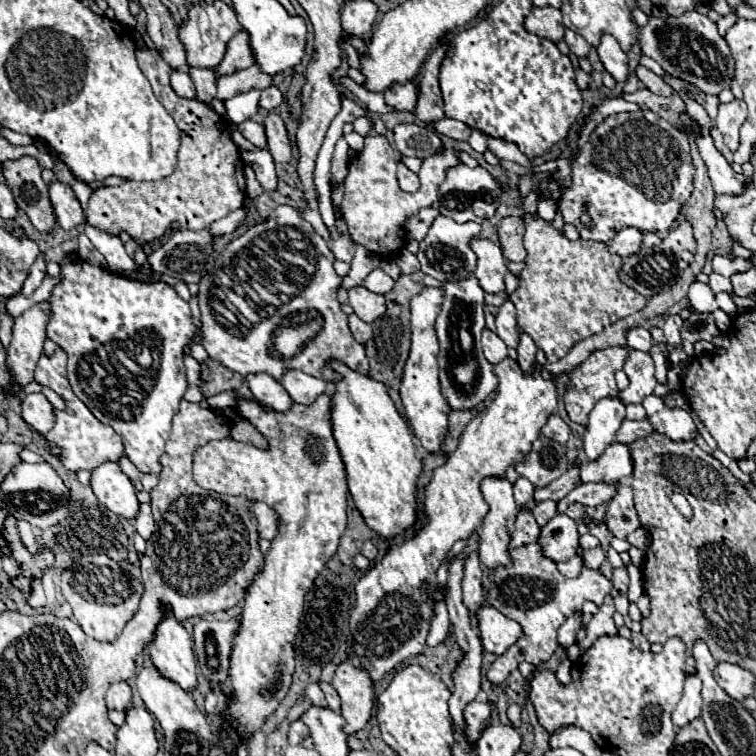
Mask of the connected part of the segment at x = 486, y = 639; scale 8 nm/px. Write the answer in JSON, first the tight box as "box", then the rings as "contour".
{"box":[477,607,521,655],"contour":[[[479,607],[477,619],[483,651],[503,655],[521,635],[521,625],[505,619],[505,615],[493,611],[493,607]]]}

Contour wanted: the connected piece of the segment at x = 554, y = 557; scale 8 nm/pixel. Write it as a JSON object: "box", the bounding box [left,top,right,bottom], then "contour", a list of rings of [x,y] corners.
{"box":[537,515,579,563],"contour":[[[555,515],[545,527],[541,527],[537,543],[541,545],[541,551],[547,559],[555,563],[567,561],[575,555],[579,545],[577,523],[567,515]]]}

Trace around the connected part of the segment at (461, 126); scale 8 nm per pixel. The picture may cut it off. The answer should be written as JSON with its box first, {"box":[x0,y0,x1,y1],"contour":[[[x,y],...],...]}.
{"box":[427,119,471,141],"contour":[[[441,119],[441,121],[429,123],[427,127],[445,135],[445,137],[449,137],[449,139],[455,139],[455,141],[467,141],[469,135],[471,135],[471,129],[465,123],[455,121],[455,119]]]}

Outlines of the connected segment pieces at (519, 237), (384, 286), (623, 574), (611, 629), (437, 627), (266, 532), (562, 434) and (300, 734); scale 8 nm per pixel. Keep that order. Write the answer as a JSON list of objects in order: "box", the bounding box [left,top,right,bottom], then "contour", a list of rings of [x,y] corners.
[{"box":[499,217,527,261],"contour":[[[505,217],[499,225],[499,243],[507,261],[523,261],[527,251],[523,247],[525,223],[521,217]]]},{"box":[363,269,395,295],"contour":[[[373,269],[373,271],[365,277],[363,287],[369,289],[369,291],[373,291],[373,293],[377,293],[377,295],[387,295],[387,293],[391,291],[393,283],[395,283],[395,281],[393,281],[391,277],[387,277],[381,269]]]},{"box":[611,567,629,595],"contour":[[[617,567],[617,569],[613,569],[611,583],[613,583],[613,591],[611,591],[611,595],[625,595],[625,593],[627,593],[627,587],[629,587],[627,567]]]},{"box":[579,595,617,651],"contour":[[[607,595],[605,597],[605,603],[599,607],[599,611],[591,617],[591,621],[587,623],[585,631],[585,639],[579,643],[581,651],[589,649],[601,635],[615,635],[617,633],[617,627],[613,623],[613,613],[615,613],[615,605],[613,605],[613,597]]]},{"box":[427,601,451,647],"contour":[[[437,601],[435,615],[433,615],[433,627],[431,627],[431,633],[429,633],[429,639],[427,639],[427,645],[429,647],[435,647],[435,645],[439,645],[445,639],[445,635],[449,631],[449,623],[451,621],[449,621],[445,603],[443,601]]]},{"box":[253,501,277,541],"contour":[[[255,501],[253,503],[253,515],[255,515],[255,521],[257,521],[259,537],[271,541],[277,533],[277,525],[275,525],[277,515],[275,515],[275,511],[269,505],[265,505],[261,501]]]},{"box":[541,413,569,445],"contour":[[[553,413],[553,415],[549,417],[549,421],[547,421],[547,425],[541,429],[541,433],[543,433],[545,437],[561,443],[561,445],[565,445],[567,439],[569,439],[569,427],[567,427],[567,423],[565,423],[557,413]]]},{"box":[289,721,309,745],"contour":[[[293,721],[289,727],[289,745],[299,745],[309,735],[309,727],[303,721]]]}]

